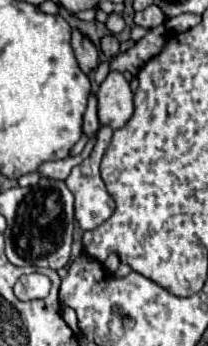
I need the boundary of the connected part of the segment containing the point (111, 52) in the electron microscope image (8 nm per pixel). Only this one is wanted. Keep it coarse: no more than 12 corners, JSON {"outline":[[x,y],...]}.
{"outline":[[115,36],[101,40],[101,50],[107,58],[119,54],[119,42]]}

